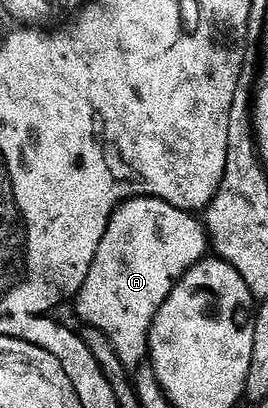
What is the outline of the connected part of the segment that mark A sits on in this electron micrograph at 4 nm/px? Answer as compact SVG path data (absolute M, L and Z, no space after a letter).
M154 196L126 200L111 216L93 266L74 301L75 308L88 327L101 330L111 339L117 358L127 369L138 369L149 356L155 315L175 283L208 252L209 237L198 215L182 212Z

